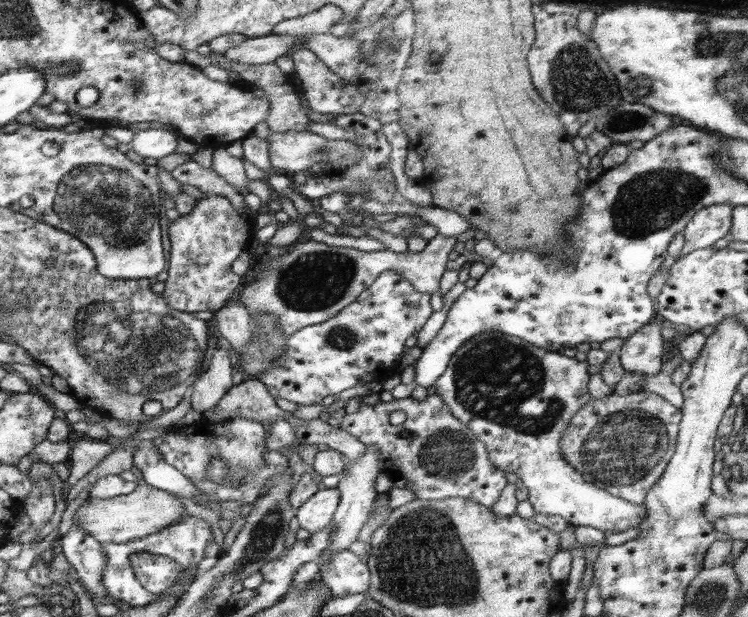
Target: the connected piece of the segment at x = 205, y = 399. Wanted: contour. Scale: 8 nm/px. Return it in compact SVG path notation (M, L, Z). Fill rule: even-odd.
M216 350L209 353L208 368L192 387L190 404L192 410L204 412L216 406L223 396L232 388L234 364L230 362L234 350Z

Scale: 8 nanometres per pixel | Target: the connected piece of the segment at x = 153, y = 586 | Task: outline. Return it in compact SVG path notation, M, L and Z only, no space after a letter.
M138 553L133 557L133 569L143 590L161 594L177 581L181 566L165 556Z

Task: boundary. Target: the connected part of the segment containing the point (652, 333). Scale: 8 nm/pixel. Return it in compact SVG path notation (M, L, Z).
M656 315L652 324L640 328L635 335L625 339L619 359L626 371L641 372L647 375L658 375L661 371L664 339L662 322L664 318Z

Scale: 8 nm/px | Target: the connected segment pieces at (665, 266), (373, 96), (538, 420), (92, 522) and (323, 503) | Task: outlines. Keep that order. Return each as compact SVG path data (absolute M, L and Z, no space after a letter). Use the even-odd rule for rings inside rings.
M712 204L698 212L682 232L685 243L679 247L676 256L666 256L658 272L670 270L674 262L689 252L710 248L716 240L728 237L732 231L732 212L732 204Z
M412 6L406 7L398 16L393 18L390 27L383 28L375 40L375 47L369 53L353 44L346 44L344 38L332 33L314 33L305 35L304 48L314 54L340 78L350 84L359 86L365 94L364 104L359 113L376 120L384 126L399 119L399 90L406 68L407 60L413 49L413 38L416 32L415 12Z
M484 331L464 343L435 383L436 394L443 397L452 416L464 421L487 444L490 459L504 472L514 472L528 488L528 502L538 514L562 516L571 525L591 526L602 532L624 532L645 519L646 505L632 504L606 492L572 466L561 453L561 438L572 417L592 398L588 394L587 361L578 361L564 352L554 352L524 339L498 331Z
M144 483L126 496L86 500L75 512L74 523L78 523L101 543L124 544L145 538L179 522L187 514L182 502L172 493Z
M326 488L316 491L302 506L296 509L299 528L316 533L324 530L333 522L342 496L338 488Z

